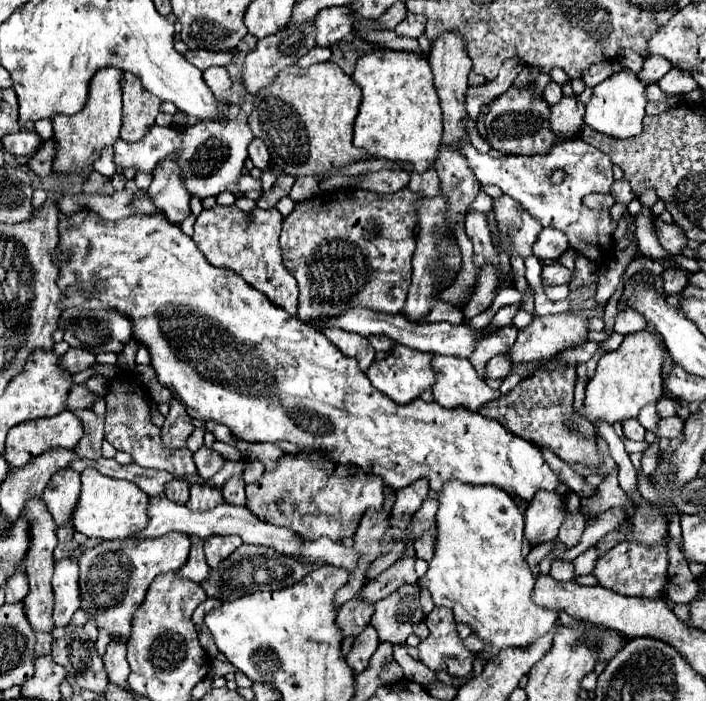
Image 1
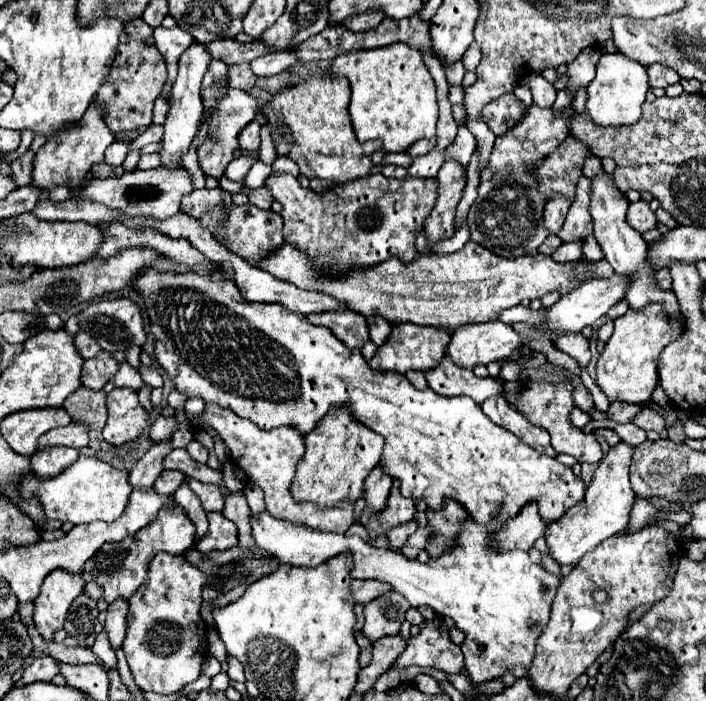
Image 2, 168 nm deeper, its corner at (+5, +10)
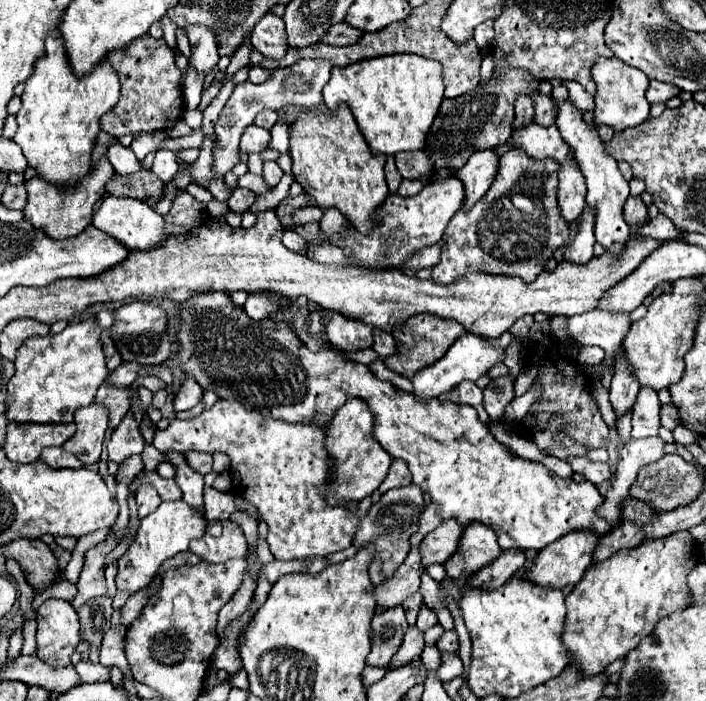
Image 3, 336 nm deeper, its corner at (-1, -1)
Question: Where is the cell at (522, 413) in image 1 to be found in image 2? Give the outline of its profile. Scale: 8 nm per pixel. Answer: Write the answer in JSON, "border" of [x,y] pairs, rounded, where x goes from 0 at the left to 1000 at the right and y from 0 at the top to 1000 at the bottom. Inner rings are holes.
{"border":[[[752,542],[752,545],[741,545],[744,559],[738,562],[738,573],[735,573],[735,588],[758,608],[772,611],[780,619],[780,633],[789,645],[806,648],[812,650],[817,659],[834,659],[843,662],[854,653],[851,636],[846,631],[846,625],[840,619],[826,619],[820,611],[814,611],[806,602],[806,585],[814,579],[812,576],[812,551],[809,545],[800,548],[780,548],[772,542]]]}

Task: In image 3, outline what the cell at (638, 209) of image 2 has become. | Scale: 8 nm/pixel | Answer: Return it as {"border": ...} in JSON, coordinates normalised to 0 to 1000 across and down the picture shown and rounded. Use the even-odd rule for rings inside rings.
{"border":[[[891,281],[882,307],[885,307],[888,321],[894,321],[894,324],[911,324],[916,318],[916,312],[919,312],[916,295],[908,287],[908,281]]]}

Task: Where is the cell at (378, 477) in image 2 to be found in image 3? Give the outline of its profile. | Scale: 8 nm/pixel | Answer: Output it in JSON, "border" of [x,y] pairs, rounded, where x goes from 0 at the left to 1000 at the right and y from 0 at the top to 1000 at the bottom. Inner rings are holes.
{"border":[[[557,658],[551,666],[548,680],[537,692],[537,703],[548,703],[548,698],[568,695],[568,692],[582,692],[582,675],[576,672],[576,663],[571,658]]]}

